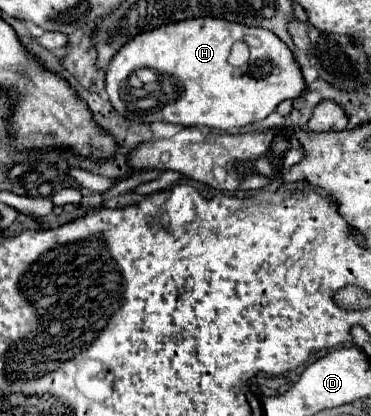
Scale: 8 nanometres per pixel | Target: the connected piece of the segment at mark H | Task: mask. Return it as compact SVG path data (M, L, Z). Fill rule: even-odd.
M194 18L144 32L120 48L106 72L108 100L124 118L146 124L170 122L178 126L206 126L222 132L234 128L240 130L264 120L282 100L298 98L302 90L302 72L294 62L290 48L274 32L246 28L220 18ZM246 34L256 36L262 46L252 48L248 64L234 68L226 58L232 44ZM140 68L150 68L160 76L170 76L176 84L172 80L160 80L150 86L160 86L162 92L146 90L136 76L136 70Z

